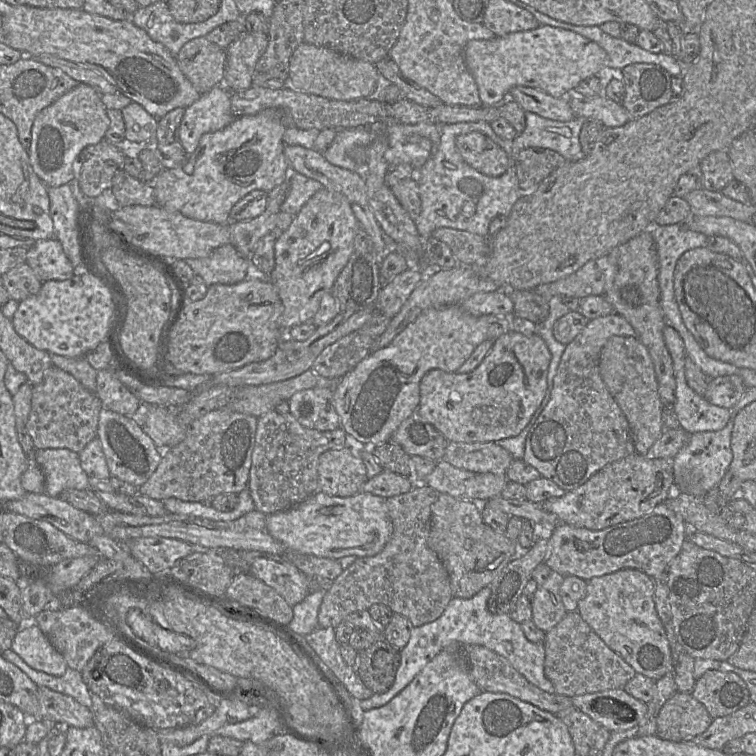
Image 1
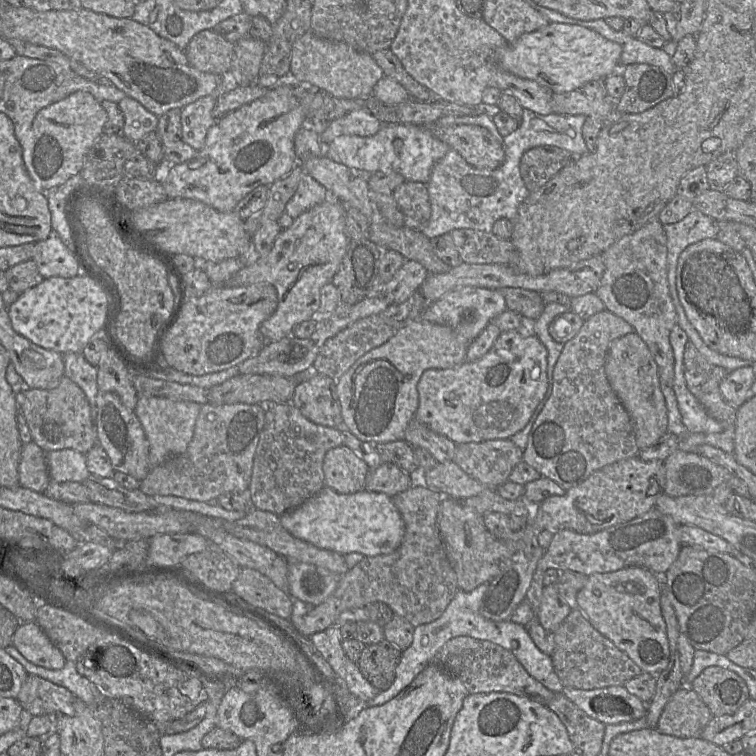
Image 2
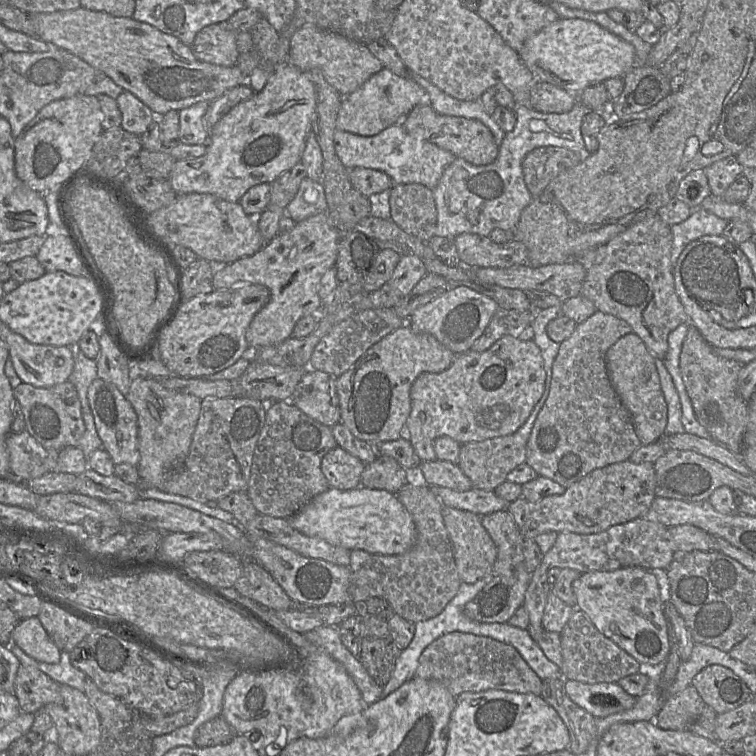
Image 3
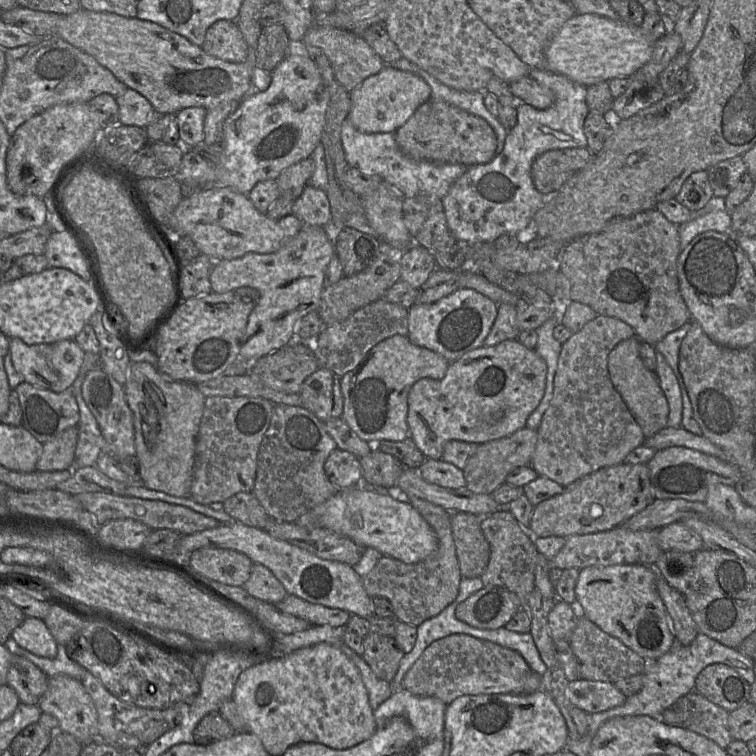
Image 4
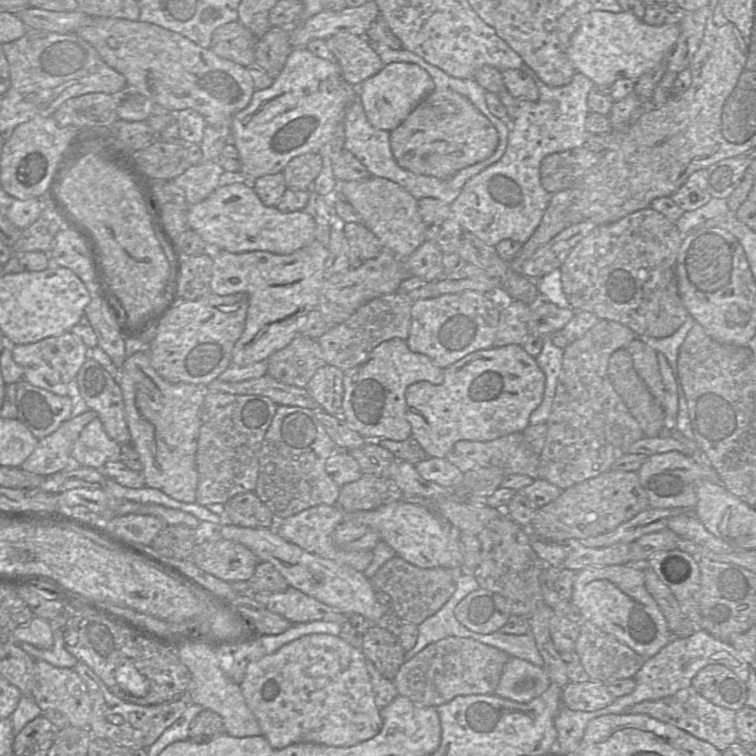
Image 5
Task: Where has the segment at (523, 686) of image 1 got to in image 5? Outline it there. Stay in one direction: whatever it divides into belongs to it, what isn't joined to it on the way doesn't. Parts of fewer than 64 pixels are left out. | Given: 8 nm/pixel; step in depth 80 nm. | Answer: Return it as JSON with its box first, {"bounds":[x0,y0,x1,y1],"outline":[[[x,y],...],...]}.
{"bounds":[398,634,511,706],"outline":[[[453,634],[430,643],[398,676],[402,693],[416,700],[431,700],[444,706],[457,697],[492,695],[499,683],[503,666],[511,656],[475,637]]]}

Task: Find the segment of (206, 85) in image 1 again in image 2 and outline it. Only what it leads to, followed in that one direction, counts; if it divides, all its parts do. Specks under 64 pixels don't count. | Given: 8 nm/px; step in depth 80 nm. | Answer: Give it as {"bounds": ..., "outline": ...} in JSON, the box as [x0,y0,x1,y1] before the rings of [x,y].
{"bounds":[184,29,234,78],"outline":[[[214,29],[202,30],[195,34],[184,49],[188,63],[199,71],[227,78],[234,55],[234,43],[227,41]]]}

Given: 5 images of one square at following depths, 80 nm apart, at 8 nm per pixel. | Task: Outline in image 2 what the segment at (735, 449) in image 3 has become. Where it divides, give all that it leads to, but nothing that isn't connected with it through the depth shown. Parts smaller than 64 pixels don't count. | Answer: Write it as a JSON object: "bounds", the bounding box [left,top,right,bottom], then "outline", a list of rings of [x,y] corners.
{"bounds":[683,340,736,430],"outline":[[[688,340],[683,359],[684,377],[689,391],[696,397],[708,414],[723,425],[723,430],[729,425],[735,425],[736,409],[729,405],[720,391],[720,384],[729,372],[721,366],[711,364],[698,351],[695,345]]]}

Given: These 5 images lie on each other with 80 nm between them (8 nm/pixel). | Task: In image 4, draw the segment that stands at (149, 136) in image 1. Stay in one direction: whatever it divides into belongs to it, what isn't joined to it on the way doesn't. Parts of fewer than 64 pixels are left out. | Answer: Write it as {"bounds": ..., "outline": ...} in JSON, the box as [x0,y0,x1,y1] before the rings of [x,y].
{"bounds":[115,91,154,128],"outline":[[[127,91],[115,97],[119,106],[120,124],[146,128],[154,114],[151,103],[137,91]]]}

